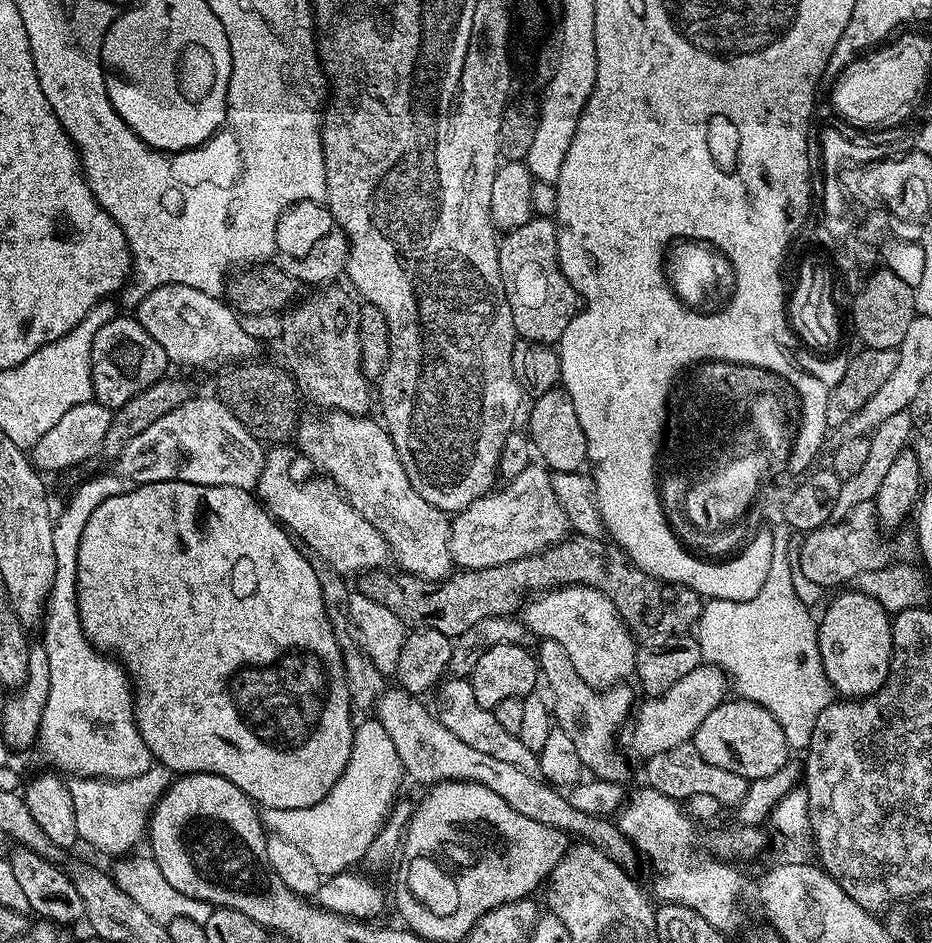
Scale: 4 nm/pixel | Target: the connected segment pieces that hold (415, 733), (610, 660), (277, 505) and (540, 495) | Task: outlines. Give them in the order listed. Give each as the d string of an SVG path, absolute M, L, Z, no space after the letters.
M392 686L374 705L375 717L386 730L386 734L390 734L390 742L394 742L394 746L398 750L400 764L409 781L411 779L417 780L418 783L424 784L423 786L441 784L443 780L469 780L475 784L481 784L494 790L494 794L498 794L498 798L506 798L506 802L510 802L510 806L514 806L514 810L518 810L518 814L526 814L526 818L534 818L534 822L542 822L546 826L561 828L569 834L577 832L580 838L591 842L598 851L604 852L614 862L625 866L631 865L634 849L631 842L622 834L619 823L604 816L591 816L588 813L583 813L582 810L574 809L568 801L567 795L563 791L557 790L552 784L536 776L526 774L526 770L518 770L518 766L510 766L498 758L490 758L490 754L481 754L480 751L473 750L471 746L466 746L466 742L462 742L462 738L450 734L450 730L446 730L446 726L442 726L442 722L433 713L431 716L427 706L420 700L423 699L419 695L405 692L399 686Z
M566 584L562 588L550 588L547 592L533 595L523 605L522 619L535 637L538 635L538 638L558 642L566 650L573 663L573 670L582 678L582 682L586 682L586 686L594 686L601 690L613 688L616 684L627 681L636 671L637 637L633 636L624 624L624 619L618 614L614 602L610 602L606 594L590 586Z
M272 446L267 449L262 478L255 486L258 499L267 508L268 515L305 549L313 548L319 559L345 577L383 569L387 565L384 563L390 560L386 538L382 538L379 530L354 510L352 503L330 478L295 480L292 477L293 449L289 448Z
M532 462L517 477L509 479L504 492L493 490L470 506L460 509L450 520L450 554L452 563L460 570L482 570L514 562L518 558L538 556L545 548L561 544L569 535L566 510L562 510L552 485L552 472L543 463Z

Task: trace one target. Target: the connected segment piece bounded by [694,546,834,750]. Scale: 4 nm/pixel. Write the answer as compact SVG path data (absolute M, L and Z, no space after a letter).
M781 546L778 554L774 555L772 565L768 571L766 582L762 586L762 590L758 590L758 594L754 594L754 598L749 600L714 600L709 599L705 603L704 609L700 612L700 622L695 629L694 635L700 643L700 655L709 664L715 664L717 668L723 670L725 676L728 677L731 687L734 689L735 695L741 700L749 700L750 702L758 702L762 706L766 706L766 710L770 710L770 714L774 714L774 718L778 718L778 726L782 726L782 730L786 734L786 742L789 749L800 750L807 749L810 742L810 734L814 734L814 722L818 722L818 714L822 714L822 710L826 710L826 706L833 703L834 689L829 684L824 667L822 666L822 658L818 650L818 620L814 615L813 609L809 605L803 604L798 594L794 594L794 582L792 581L793 561L788 561L788 548Z

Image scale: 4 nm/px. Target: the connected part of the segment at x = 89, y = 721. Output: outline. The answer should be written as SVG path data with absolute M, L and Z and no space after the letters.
M98 476L80 485L76 494L55 517L54 564L56 578L48 599L42 624L42 643L50 660L50 690L42 726L44 748L64 768L76 776L92 776L95 780L130 780L147 772L154 763L136 725L134 689L119 659L105 654L86 638L76 605L76 575L80 539L90 516L102 502L126 494L133 487L125 476Z

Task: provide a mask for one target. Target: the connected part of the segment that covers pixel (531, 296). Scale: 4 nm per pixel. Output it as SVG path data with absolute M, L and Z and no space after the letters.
M540 214L533 215L530 222L524 226L513 228L499 241L500 249L500 277L502 286L506 290L506 298L510 302L510 314L514 318L517 337L555 345L566 330L566 326L572 324L572 318L578 311L578 297L572 284L564 276L560 269L558 258L558 234L556 233L556 221L548 220Z

